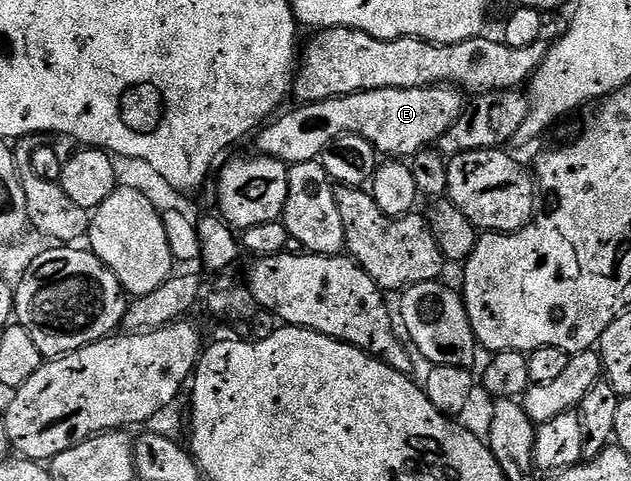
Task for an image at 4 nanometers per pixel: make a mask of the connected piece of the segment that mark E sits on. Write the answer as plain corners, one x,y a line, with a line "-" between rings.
442,85
420,89
376,89
319,103
302,103
287,115
279,114
257,132
256,151
287,165
313,163
338,140
339,135
359,135
378,150
379,156
413,157
437,144
440,136
453,125
456,115
453,110
446,111
446,91

